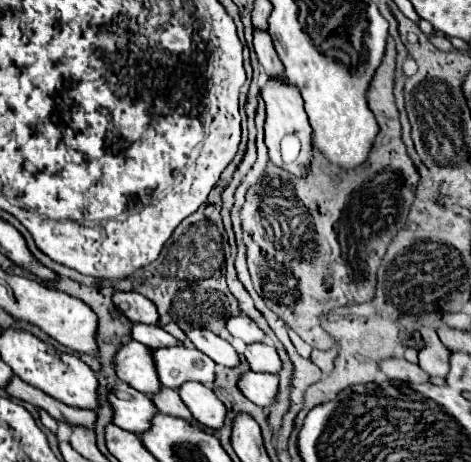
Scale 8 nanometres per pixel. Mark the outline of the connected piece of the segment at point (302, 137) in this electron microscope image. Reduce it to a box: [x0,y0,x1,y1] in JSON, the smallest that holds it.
[260,78,312,176]

